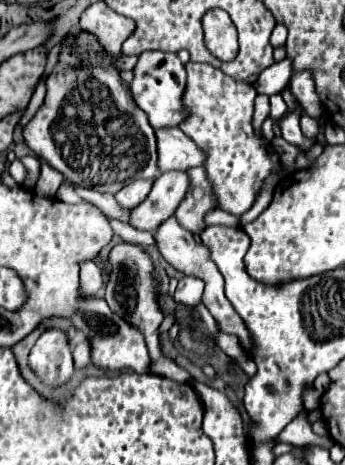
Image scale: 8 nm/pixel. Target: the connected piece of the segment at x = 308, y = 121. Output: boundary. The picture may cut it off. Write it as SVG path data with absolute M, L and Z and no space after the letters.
M302 116L300 118L300 128L302 128L302 132L304 132L304 136L308 136L308 138L316 138L316 134L318 134L318 130L320 130L320 124L324 124L326 120L314 120L314 118L310 118L310 116Z

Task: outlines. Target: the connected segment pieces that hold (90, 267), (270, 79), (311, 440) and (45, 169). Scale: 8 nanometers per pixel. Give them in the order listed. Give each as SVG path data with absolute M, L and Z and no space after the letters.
M84 262L82 264L82 272L80 272L80 296L84 298L92 298L98 296L102 290L102 274L100 268L92 262Z
M286 57L265 69L254 83L254 87L258 94L278 94L288 85L291 75L292 62Z
M302 410L298 414L296 420L292 420L284 432L280 434L278 442L290 442L294 446L304 446L304 444L318 444L318 446L324 446L328 448L328 438L322 438L322 436L316 436L312 432L312 424L308 422L306 418L306 410Z
M41 163L41 174L36 185L35 193L38 196L55 197L60 184L64 180L62 174L54 170L47 163Z

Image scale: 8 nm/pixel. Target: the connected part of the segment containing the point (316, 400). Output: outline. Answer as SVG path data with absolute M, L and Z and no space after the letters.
M309 388L304 391L302 400L307 411L312 411L319 407L321 394L314 388Z

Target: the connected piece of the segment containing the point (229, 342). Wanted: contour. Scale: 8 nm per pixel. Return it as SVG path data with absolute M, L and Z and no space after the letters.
M220 332L220 336L216 336L216 342L218 342L218 346L220 346L232 360L236 360L236 362L240 364L240 368L242 368L248 376L254 376L254 374L256 374L256 364L254 364L252 358L242 350L242 346L240 346L240 342L238 342L236 336Z

